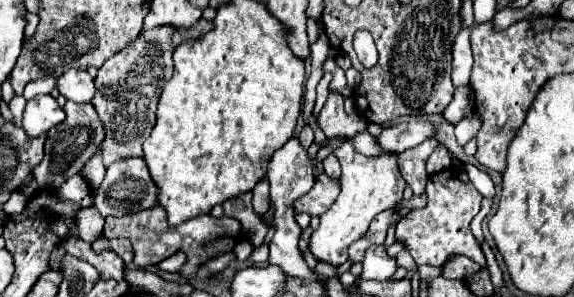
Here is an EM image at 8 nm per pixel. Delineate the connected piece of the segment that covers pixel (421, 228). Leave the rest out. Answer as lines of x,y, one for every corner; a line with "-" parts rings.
451,166
447,170
431,174
427,180
427,208
411,210
397,224
395,242
401,242
405,246
405,250
411,254
417,266
421,264
441,266
451,254
463,254
473,262
477,262
479,266
485,266
483,250
469,230
473,216
479,212
481,198
483,196
475,190
463,168

